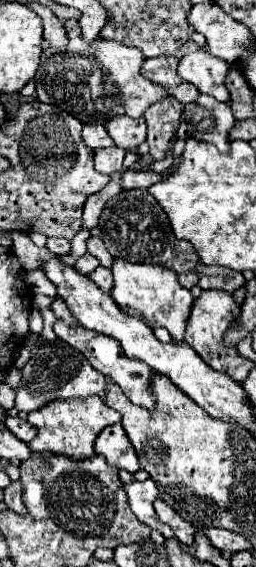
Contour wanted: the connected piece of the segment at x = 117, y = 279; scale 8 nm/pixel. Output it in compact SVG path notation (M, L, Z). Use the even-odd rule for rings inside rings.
M115 258L113 260L113 290L111 296L117 302L117 306L127 314L141 318L145 324L163 326L171 332L175 342L181 342L185 336L185 326L193 308L193 294L183 288L177 280L177 274L167 268L167 266L157 266L157 264L133 264L129 260Z

